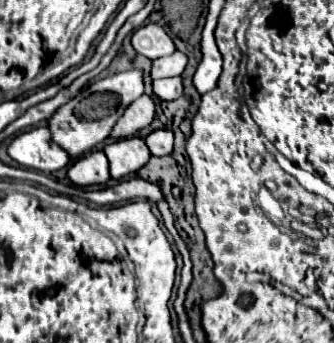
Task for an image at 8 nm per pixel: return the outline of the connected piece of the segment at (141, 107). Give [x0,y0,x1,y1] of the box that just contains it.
[111,96,157,138]

